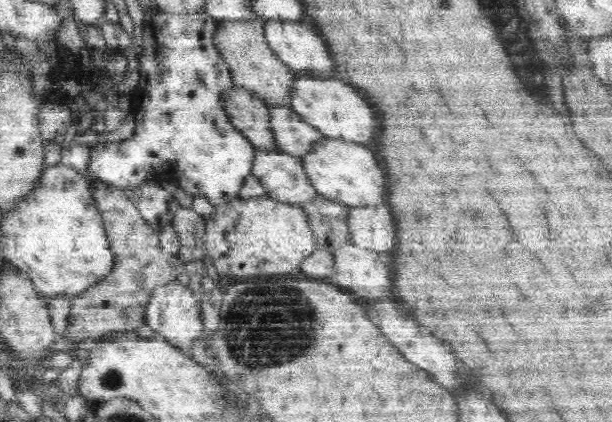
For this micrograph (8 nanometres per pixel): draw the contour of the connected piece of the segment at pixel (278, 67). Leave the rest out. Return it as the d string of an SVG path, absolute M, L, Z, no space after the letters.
M222 22L217 43L221 47L222 57L230 66L237 88L250 91L252 96L262 99L269 105L288 105L295 96L293 90L298 76L294 70L275 54L269 46L264 33L265 22Z

